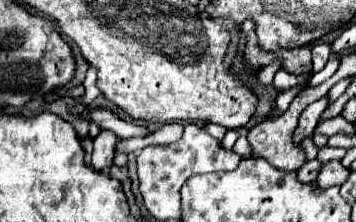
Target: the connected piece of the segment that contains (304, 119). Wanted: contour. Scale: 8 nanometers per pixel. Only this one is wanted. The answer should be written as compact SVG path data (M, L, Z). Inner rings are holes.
M325 97L319 99L319 101L315 101L315 103L311 103L311 105L307 105L303 109L303 113L299 117L299 125L297 125L295 133L293 133L293 143L301 145L301 141L305 137L311 137L313 135L313 129L315 129L317 121L319 121L319 117L321 117L321 113L325 109L327 109L327 99Z

